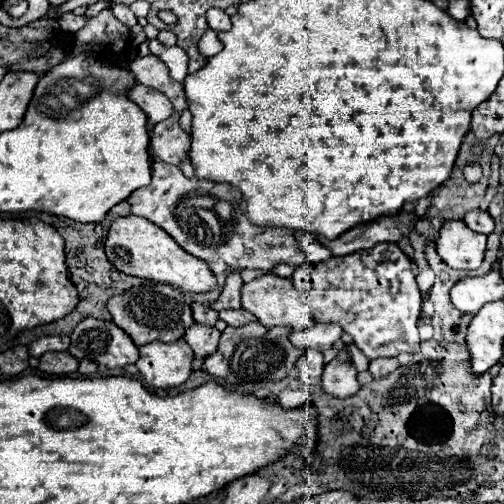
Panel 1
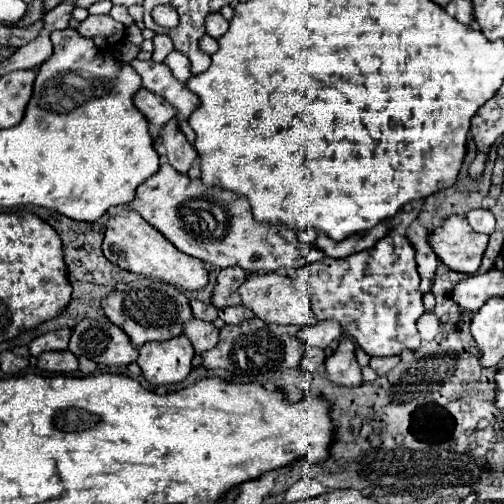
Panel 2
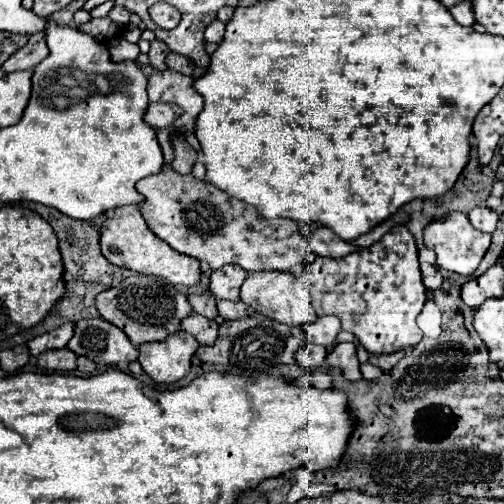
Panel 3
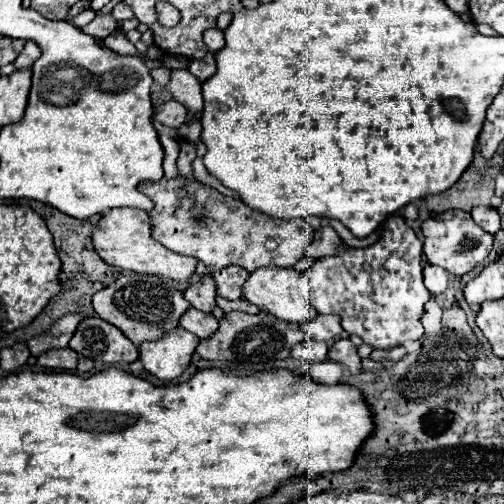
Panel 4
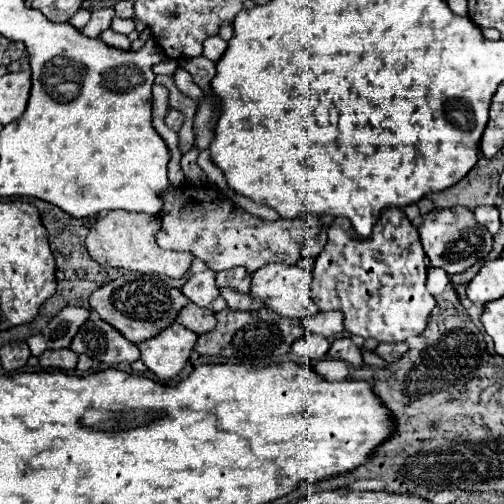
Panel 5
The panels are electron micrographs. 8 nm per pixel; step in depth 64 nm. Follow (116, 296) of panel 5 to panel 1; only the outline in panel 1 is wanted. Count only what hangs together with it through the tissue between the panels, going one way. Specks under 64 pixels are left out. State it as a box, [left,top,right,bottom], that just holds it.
[106,280,194,346]

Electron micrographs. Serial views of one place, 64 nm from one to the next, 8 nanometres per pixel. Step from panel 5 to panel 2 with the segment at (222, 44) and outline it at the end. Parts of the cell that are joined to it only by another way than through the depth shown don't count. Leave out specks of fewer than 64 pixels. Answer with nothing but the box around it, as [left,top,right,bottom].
[206,12,228,38]

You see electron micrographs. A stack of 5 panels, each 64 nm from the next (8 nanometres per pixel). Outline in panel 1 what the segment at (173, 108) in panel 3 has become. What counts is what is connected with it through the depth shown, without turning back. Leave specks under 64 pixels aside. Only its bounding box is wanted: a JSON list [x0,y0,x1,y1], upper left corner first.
[128,82,172,129]

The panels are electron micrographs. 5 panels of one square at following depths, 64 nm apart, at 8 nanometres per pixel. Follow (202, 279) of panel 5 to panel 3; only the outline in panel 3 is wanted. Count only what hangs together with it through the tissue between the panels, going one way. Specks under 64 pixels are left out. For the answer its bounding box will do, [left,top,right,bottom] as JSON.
[188,292,216,318]

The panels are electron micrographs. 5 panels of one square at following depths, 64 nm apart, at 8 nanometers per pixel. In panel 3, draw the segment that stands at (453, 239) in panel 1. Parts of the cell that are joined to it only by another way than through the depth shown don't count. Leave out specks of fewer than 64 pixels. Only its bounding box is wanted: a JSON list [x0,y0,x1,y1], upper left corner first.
[424,212,490,274]

